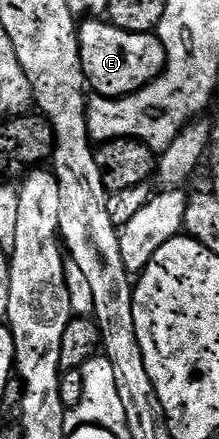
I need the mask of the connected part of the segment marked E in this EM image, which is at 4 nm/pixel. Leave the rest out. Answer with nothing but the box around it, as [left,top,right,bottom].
[79,18,168,98]

